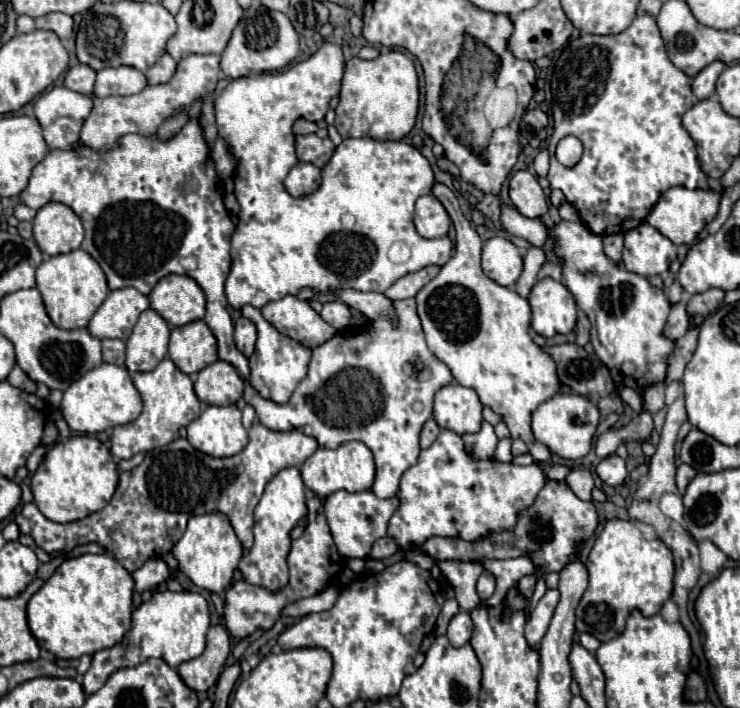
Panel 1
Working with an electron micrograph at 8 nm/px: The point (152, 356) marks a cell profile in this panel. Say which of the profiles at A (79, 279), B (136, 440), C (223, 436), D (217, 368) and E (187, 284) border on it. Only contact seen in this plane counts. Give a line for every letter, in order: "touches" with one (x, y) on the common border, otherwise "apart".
A: apart
B: touches (152, 369)
C: apart
D: apart
E: touches (160, 315)

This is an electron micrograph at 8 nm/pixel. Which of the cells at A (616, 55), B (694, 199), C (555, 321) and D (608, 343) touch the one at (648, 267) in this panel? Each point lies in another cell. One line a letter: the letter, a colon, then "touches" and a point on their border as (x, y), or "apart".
A: touches (634, 227)
B: touches (662, 233)
C: apart
D: touches (633, 272)

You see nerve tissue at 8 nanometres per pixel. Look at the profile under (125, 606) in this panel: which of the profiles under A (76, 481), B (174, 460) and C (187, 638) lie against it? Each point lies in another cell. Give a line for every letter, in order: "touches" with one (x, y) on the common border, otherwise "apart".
A: apart
B: touches (118, 562)
C: touches (121, 638)

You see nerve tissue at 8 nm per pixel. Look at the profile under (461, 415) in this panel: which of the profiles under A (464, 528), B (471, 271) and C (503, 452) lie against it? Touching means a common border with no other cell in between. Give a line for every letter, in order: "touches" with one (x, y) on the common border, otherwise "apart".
A: touches (452, 431)
B: touches (471, 389)
C: apart

